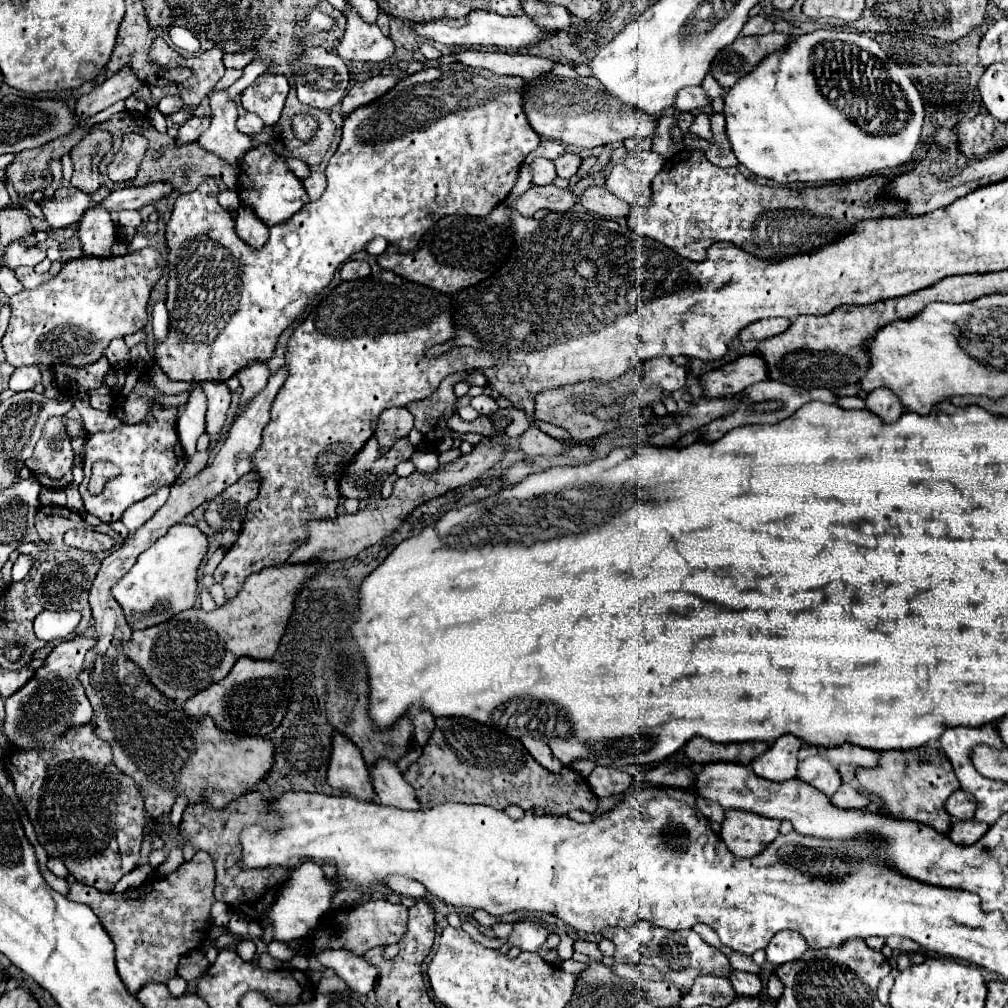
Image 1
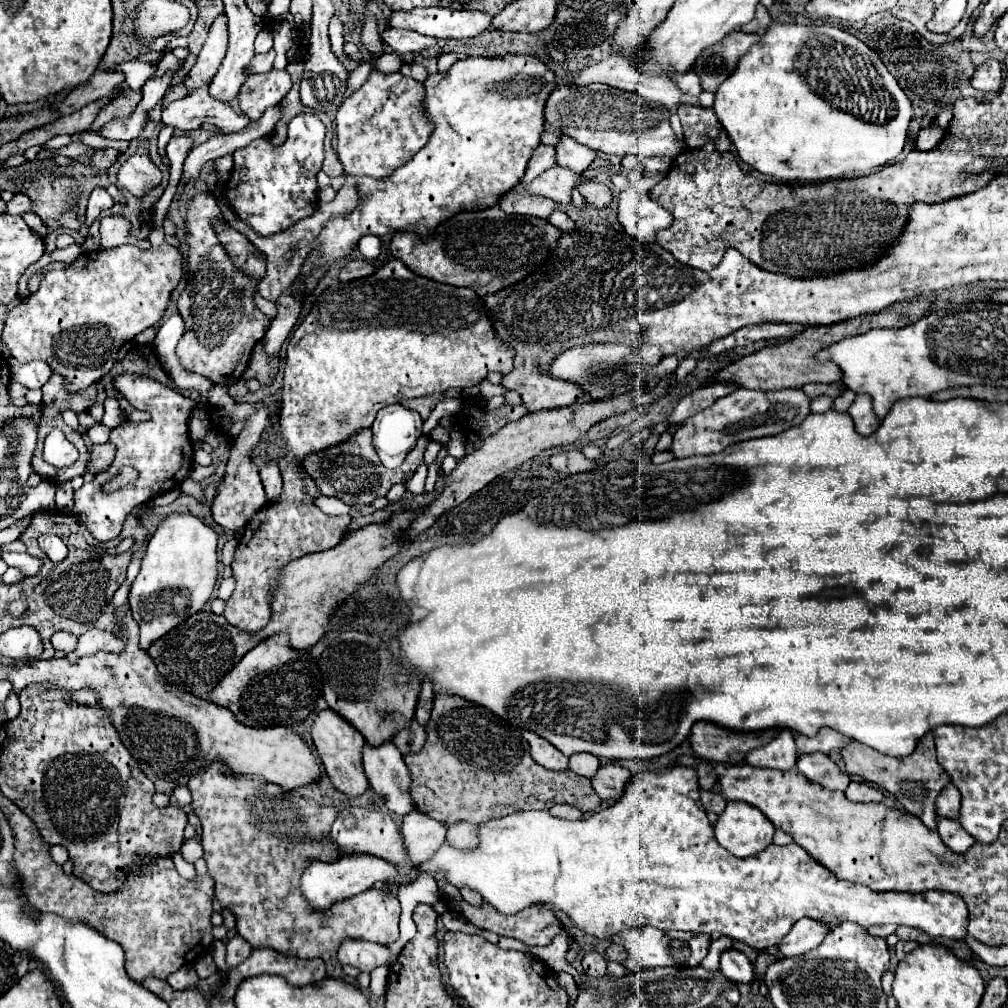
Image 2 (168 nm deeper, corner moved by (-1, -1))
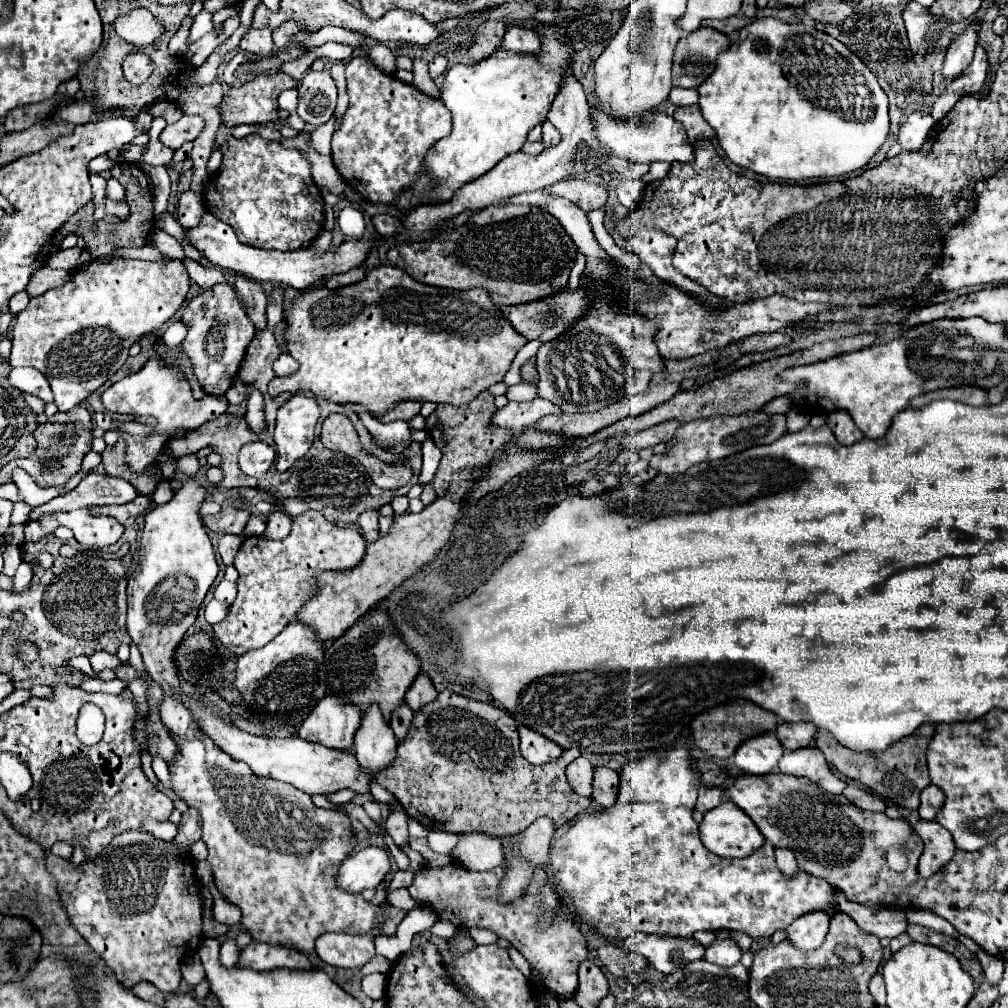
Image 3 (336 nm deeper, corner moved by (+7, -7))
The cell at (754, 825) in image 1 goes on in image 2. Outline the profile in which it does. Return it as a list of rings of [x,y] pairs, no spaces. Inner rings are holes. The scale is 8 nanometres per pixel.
[[[730,801],[720,813],[716,825],[716,841],[736,857],[752,857],[772,843],[776,827],[756,807]]]

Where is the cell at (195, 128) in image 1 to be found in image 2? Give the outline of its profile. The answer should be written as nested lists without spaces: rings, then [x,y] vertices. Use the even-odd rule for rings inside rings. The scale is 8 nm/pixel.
[[[174,135],[170,139],[170,143],[166,145],[166,155],[170,159],[170,165],[174,165],[174,181],[180,179],[180,169],[182,169],[182,163],[186,159],[186,155],[190,153],[190,149],[194,147],[194,139],[192,135]]]

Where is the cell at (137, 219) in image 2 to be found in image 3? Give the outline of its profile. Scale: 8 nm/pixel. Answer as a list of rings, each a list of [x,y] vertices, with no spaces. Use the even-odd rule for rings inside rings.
[[[126,165],[126,167],[114,167],[114,177],[118,177],[126,189],[126,201],[130,205],[130,219],[128,221],[119,221],[118,219],[107,217],[106,219],[96,223],[96,231],[104,231],[104,239],[88,239],[86,241],[86,249],[90,251],[92,258],[97,259],[104,257],[104,255],[110,255],[114,247],[142,247],[144,243],[148,243],[148,237],[154,229],[154,209],[152,209],[152,191],[150,191],[150,181],[148,177],[144,175],[142,169],[138,167],[132,167],[132,165]]]

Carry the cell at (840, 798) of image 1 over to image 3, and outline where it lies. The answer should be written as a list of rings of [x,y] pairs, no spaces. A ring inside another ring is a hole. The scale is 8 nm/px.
[[[848,785],[844,789],[844,795],[848,797],[850,803],[854,803],[860,809],[866,809],[866,811],[886,811],[886,803],[878,795],[870,793],[870,791],[864,791],[860,787]]]

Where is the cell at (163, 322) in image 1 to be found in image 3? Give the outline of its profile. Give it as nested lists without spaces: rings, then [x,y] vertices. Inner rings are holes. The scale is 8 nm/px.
[[[174,321],[174,323],[166,329],[166,333],[162,335],[162,339],[164,339],[164,343],[166,343],[170,349],[174,349],[174,347],[178,347],[178,345],[184,341],[186,333],[188,333],[188,327],[186,327],[182,321]]]

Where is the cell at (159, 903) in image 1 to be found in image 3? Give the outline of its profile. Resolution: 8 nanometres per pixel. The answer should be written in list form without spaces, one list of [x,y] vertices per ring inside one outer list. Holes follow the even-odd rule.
[[[188,807],[170,843],[146,831],[124,831],[116,835],[96,859],[80,865],[48,853],[48,869],[58,879],[60,897],[64,899],[72,925],[128,989],[140,981],[148,981],[160,991],[176,991],[182,979],[180,961],[188,945],[200,945],[200,879],[194,873],[192,861],[182,861],[174,853],[176,845],[194,845],[200,839],[200,813]]]

